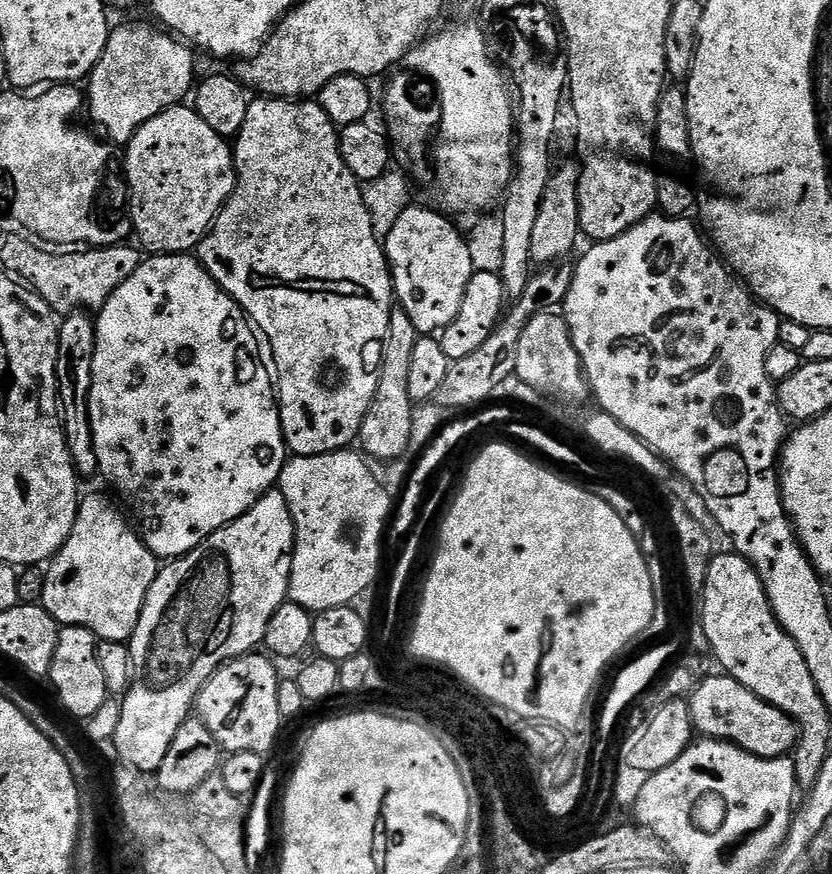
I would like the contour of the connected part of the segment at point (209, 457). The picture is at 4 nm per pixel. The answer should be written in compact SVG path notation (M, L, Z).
M152 254L141 259L138 270L122 281L118 290L114 290L114 294L110 294L107 302L98 309L95 321L96 345L88 409L90 426L94 430L94 450L98 454L98 472L116 487L117 494L132 507L137 520L135 523L148 549L161 561L171 562L197 548L206 538L210 538L210 534L222 530L249 512L265 492L277 487L280 471L284 469L284 462L289 459L290 453L280 425L280 405L274 376L266 360L264 365L260 357L261 341L244 311L192 254Z

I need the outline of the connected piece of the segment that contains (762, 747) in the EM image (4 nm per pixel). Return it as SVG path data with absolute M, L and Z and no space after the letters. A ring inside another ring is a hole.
M709 674L692 689L688 709L692 715L692 727L701 737L724 740L736 744L742 750L762 758L773 760L775 756L788 756L800 739L800 729L795 720L770 702L758 698L742 682L727 674Z

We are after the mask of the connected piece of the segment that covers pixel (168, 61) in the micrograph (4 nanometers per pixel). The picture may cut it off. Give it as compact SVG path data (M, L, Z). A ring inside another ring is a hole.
M148 24L113 27L102 58L98 58L92 73L86 77L86 112L88 108L93 122L104 128L103 135L113 145L127 145L144 123L167 108L177 107L193 87L193 49L187 43L178 42L175 35L156 28Z

